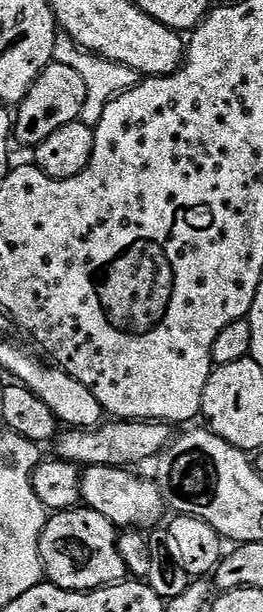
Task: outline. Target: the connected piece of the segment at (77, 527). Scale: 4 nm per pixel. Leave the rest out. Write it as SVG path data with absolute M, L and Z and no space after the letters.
M78 507L54 512L41 536L41 561L45 564L45 577L52 584L76 593L104 589L107 585L126 580L127 570L117 546L118 536L117 526L94 509Z

